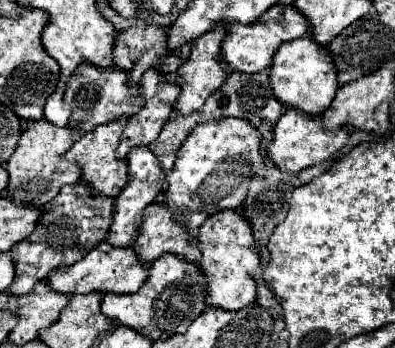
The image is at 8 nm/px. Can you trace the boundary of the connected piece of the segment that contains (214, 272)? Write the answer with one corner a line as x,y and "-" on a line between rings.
219,211
211,215
199,229
199,249
201,249
201,273
205,275
205,303
209,307
219,307
223,311
237,311
255,301
255,281
251,273
259,267
259,255
253,245
253,235
249,223
245,223
241,213

